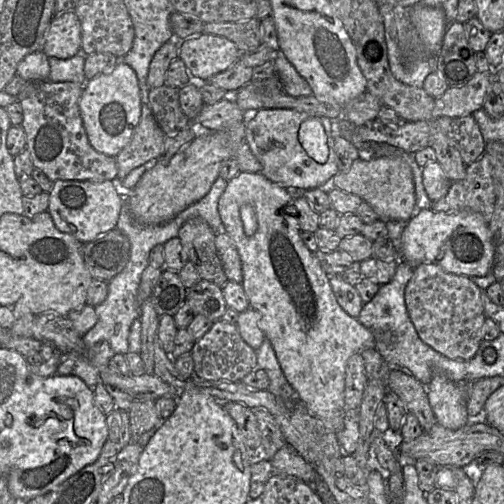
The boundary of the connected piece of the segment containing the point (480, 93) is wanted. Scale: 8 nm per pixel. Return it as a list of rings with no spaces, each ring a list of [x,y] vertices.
[[[496,68],[476,72],[465,85],[449,87],[442,96],[435,98],[433,118],[441,116],[460,117],[472,115],[483,106],[491,83],[496,80]]]

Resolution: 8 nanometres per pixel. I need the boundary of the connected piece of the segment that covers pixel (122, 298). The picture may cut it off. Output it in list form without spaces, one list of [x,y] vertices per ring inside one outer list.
[[[129,262],[111,280],[108,281],[108,295],[99,305],[95,306],[98,316],[97,323],[86,332],[83,341],[86,352],[71,352],[62,355],[58,365],[58,375],[74,375],[81,378],[88,387],[95,387],[100,382],[100,372],[109,365],[109,360],[115,354],[126,354],[128,350],[128,336],[135,319],[140,318],[140,306],[137,298],[138,288],[143,271],[133,272]]]

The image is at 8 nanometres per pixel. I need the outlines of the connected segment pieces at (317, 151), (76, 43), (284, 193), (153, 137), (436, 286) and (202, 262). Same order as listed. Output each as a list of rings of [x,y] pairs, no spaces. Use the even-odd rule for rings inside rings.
[[[309,118],[301,124],[298,139],[309,157],[319,164],[327,161],[328,136],[318,118]]]
[[[75,11],[55,15],[45,34],[43,53],[48,58],[68,59],[81,51],[81,24]]]
[[[240,172],[227,182],[218,201],[218,212],[224,231],[239,253],[243,274],[241,284],[249,305],[260,314],[259,328],[271,342],[282,372],[305,408],[325,427],[339,432],[344,427],[346,415],[344,390],[347,361],[353,354],[374,347],[374,335],[337,302],[330,285],[330,276],[300,237],[294,197],[292,192],[273,183],[261,172]],[[244,204],[252,205],[256,213],[258,227],[252,236],[246,236],[243,230],[239,210]]]
[[[149,103],[142,104],[141,116],[130,141],[115,157],[117,178],[122,180],[131,170],[155,160],[163,150],[165,137]]]
[[[435,263],[416,266],[405,289],[405,303],[421,340],[447,358],[473,358],[483,340],[482,327],[486,319],[481,292],[468,276],[449,273]]]
[[[199,217],[187,220],[179,229],[177,235],[184,251],[187,253],[187,261],[191,262],[195,266],[201,279],[210,281],[215,285],[222,287],[228,279],[224,273],[222,263],[216,250],[215,237],[215,231],[205,220]]]

